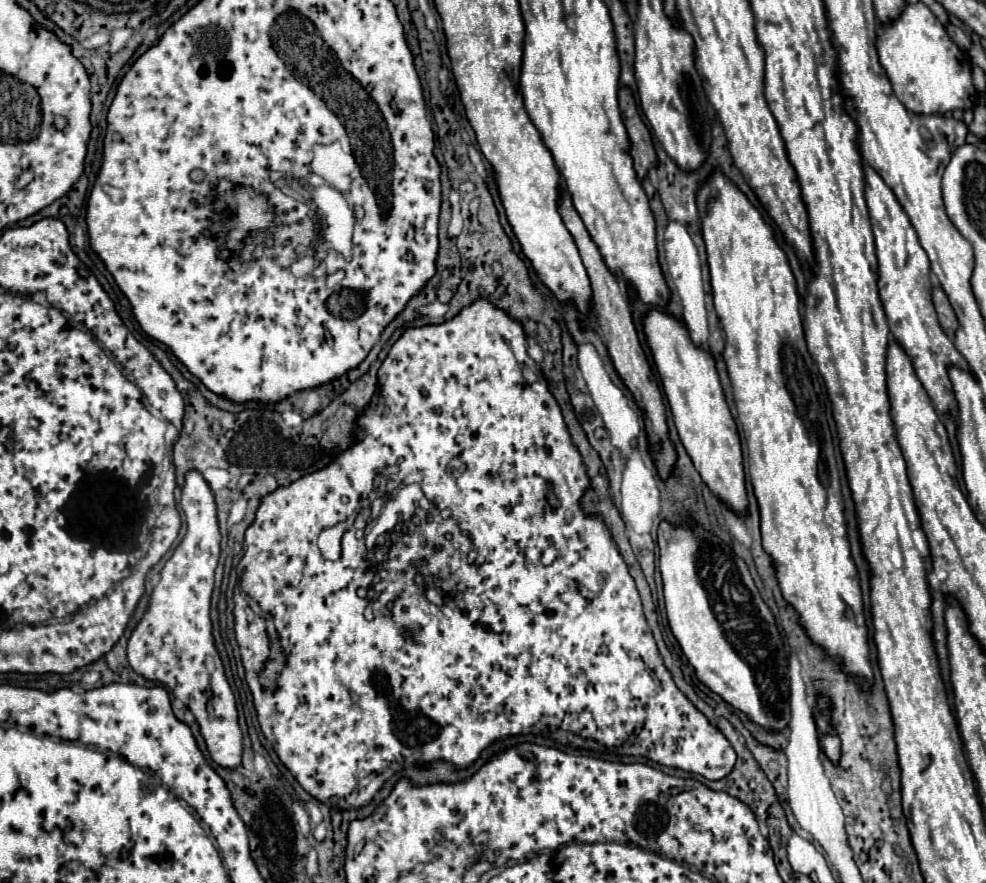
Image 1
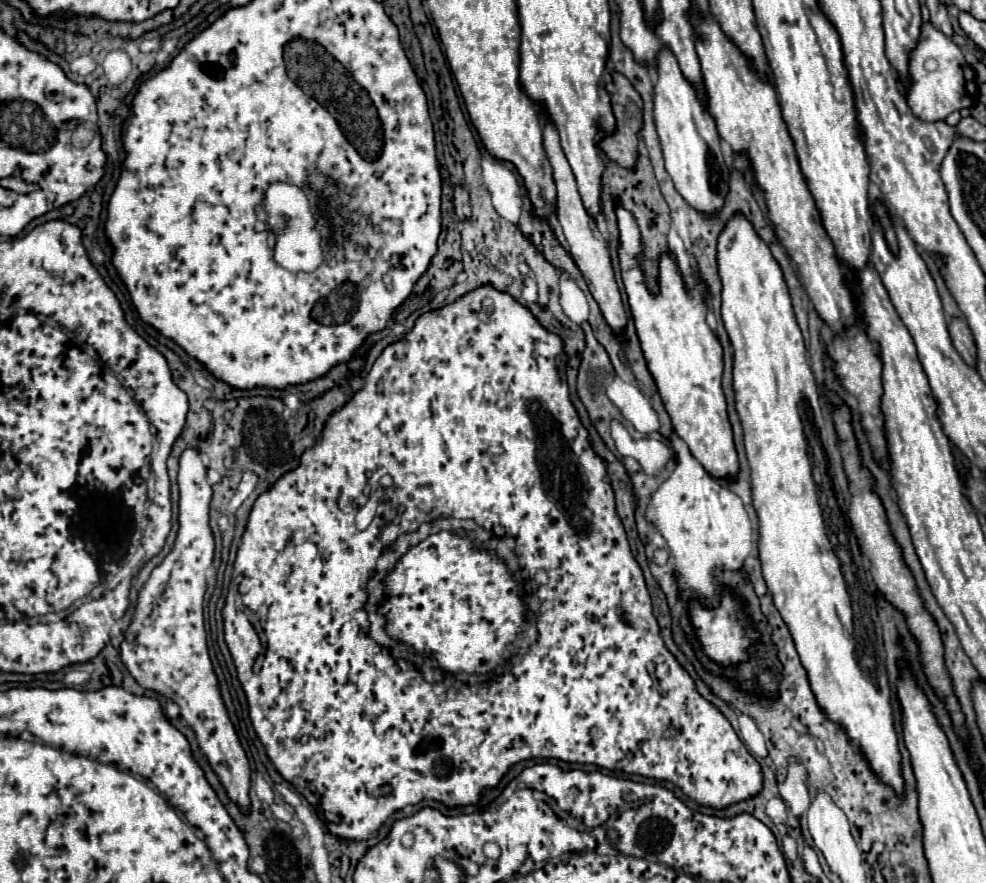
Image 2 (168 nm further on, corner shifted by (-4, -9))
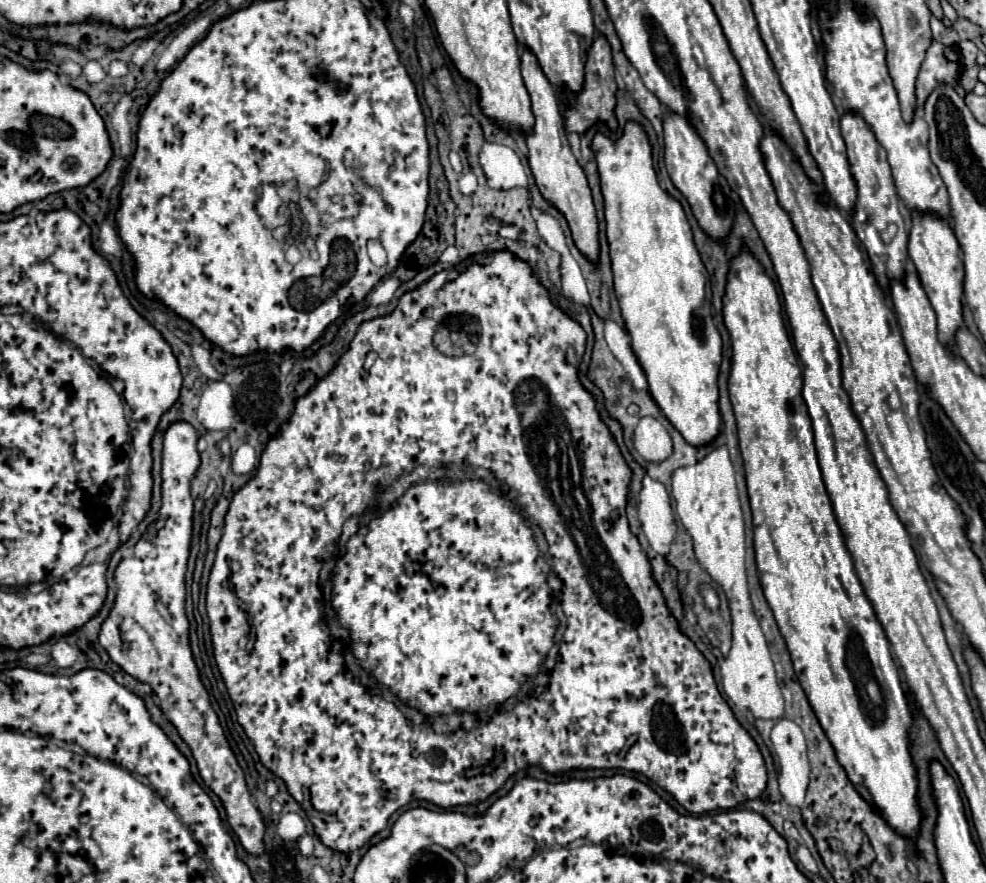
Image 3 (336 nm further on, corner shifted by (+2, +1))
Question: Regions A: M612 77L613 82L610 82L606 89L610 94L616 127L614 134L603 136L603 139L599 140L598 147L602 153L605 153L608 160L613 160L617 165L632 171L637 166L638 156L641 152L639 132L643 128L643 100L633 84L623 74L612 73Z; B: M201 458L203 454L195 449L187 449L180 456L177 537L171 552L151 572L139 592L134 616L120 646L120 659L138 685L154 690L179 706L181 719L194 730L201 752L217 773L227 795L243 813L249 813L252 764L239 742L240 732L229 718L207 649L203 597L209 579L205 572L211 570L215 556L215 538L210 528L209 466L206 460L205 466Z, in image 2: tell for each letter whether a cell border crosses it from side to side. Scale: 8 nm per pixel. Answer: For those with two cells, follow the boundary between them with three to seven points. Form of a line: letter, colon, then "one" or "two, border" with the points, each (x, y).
A: one
B: one

